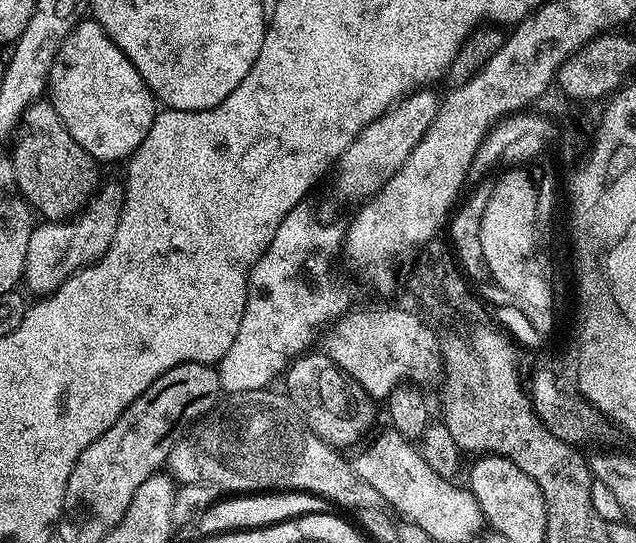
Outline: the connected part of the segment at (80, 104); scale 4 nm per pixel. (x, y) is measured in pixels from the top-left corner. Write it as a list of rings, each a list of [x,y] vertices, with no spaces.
[[[82,20],[63,40],[55,64],[51,64],[47,98],[67,132],[101,164],[132,156],[159,113],[159,103],[135,64],[123,56],[115,40],[95,20]]]

